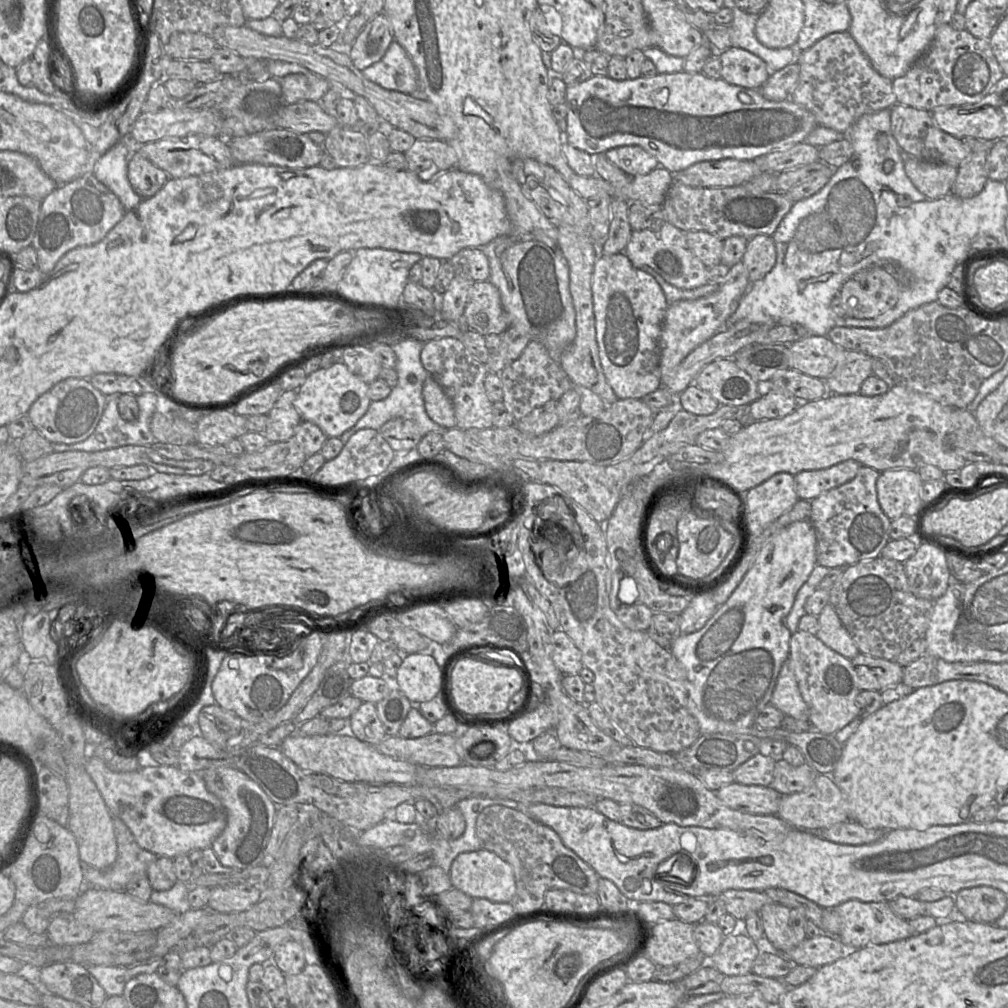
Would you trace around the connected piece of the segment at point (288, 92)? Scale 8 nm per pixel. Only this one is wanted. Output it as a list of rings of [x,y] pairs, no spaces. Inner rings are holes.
[[[296,73],[279,79],[286,104],[300,101],[319,102],[332,87],[325,78],[314,73],[308,75]]]

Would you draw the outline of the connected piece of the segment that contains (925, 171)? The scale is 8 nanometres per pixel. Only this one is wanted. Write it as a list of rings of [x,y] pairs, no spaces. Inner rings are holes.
[[[908,155],[904,163],[905,173],[913,185],[927,199],[937,199],[951,193],[958,168],[927,162]]]

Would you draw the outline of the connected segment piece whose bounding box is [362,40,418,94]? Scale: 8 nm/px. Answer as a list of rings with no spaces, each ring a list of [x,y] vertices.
[[[393,40],[383,58],[362,70],[369,81],[387,90],[412,94],[418,91],[416,68],[405,49]]]

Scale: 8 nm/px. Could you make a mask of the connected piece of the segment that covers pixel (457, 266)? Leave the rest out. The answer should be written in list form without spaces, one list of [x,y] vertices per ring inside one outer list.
[[[465,248],[449,259],[455,273],[475,282],[490,278],[489,260],[482,248]]]

